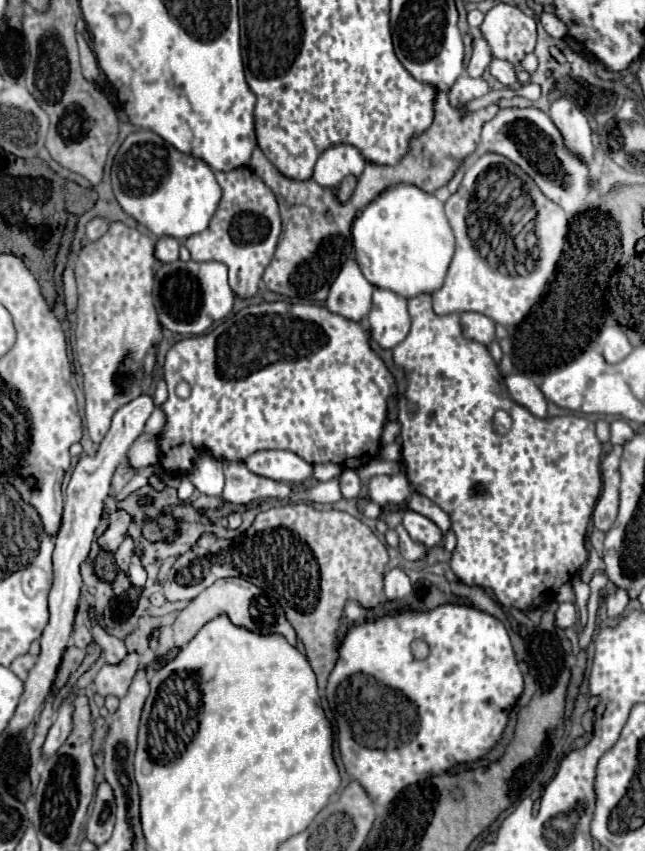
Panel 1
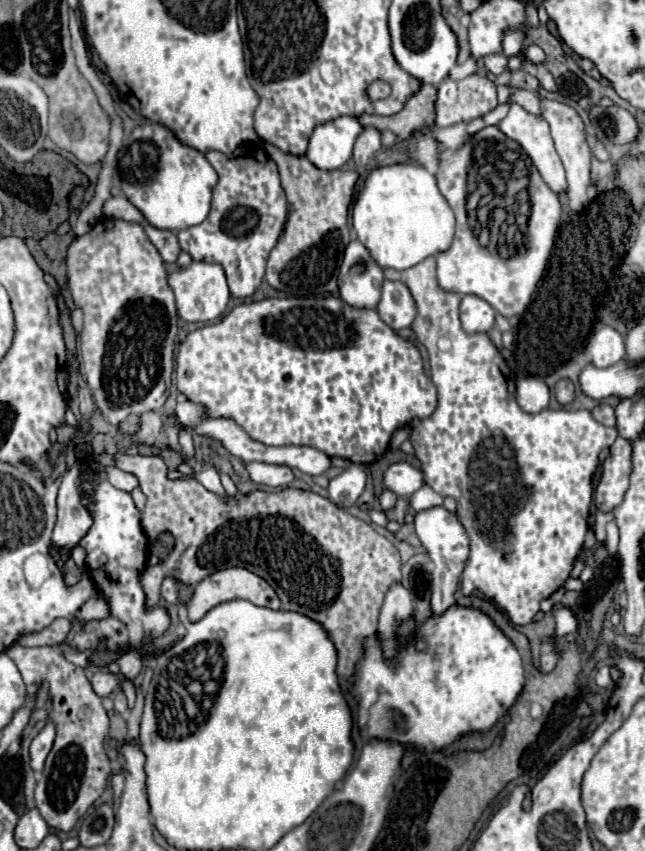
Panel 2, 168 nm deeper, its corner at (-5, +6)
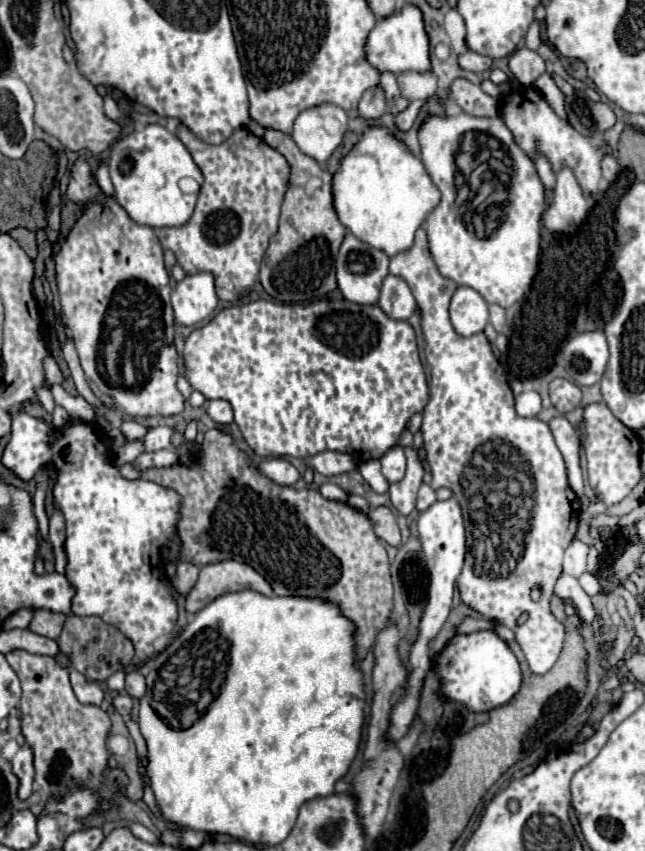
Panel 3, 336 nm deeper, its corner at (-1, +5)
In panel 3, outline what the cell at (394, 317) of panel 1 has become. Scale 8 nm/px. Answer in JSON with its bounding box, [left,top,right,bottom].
[378,275,416,321]

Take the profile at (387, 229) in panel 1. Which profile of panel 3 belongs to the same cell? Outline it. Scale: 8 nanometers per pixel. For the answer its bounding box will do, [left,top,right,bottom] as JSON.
[332,125,440,257]

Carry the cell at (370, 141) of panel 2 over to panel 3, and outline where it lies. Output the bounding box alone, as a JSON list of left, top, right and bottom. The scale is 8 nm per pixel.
[358,85,388,119]

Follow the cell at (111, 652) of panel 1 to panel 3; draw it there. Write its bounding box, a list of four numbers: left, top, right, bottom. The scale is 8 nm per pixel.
[126,671,146,699]

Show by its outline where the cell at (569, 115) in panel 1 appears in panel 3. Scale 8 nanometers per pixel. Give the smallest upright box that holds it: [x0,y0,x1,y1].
[542,169,588,233]

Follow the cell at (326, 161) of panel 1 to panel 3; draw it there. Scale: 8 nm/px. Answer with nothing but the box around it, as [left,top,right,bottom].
[292,105,348,163]

